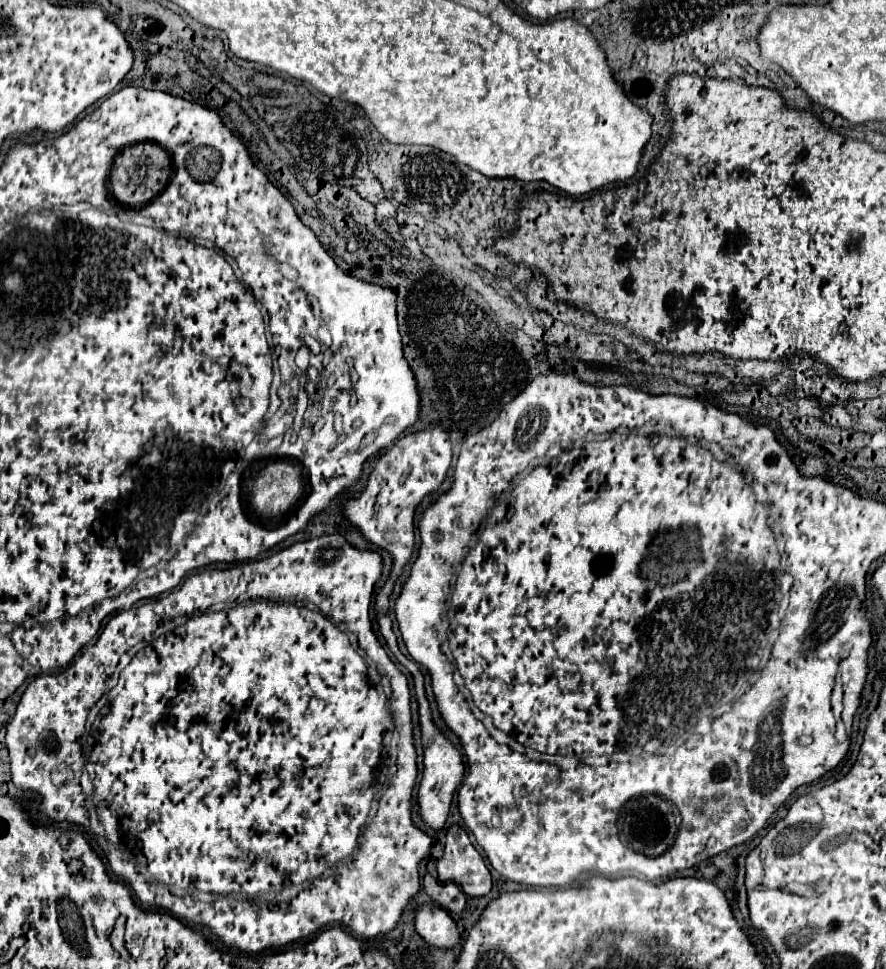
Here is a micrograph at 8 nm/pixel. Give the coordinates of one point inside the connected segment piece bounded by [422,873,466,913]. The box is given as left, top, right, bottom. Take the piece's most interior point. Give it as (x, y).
(451, 897)

